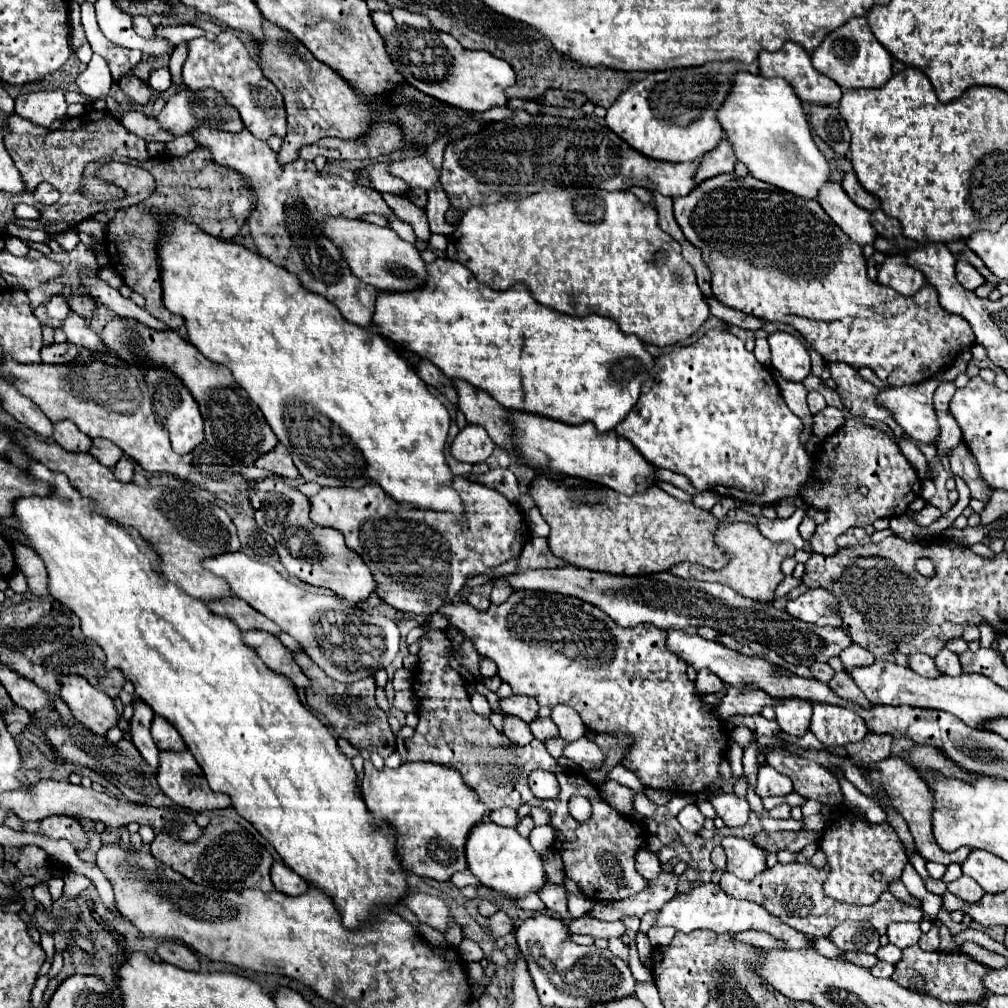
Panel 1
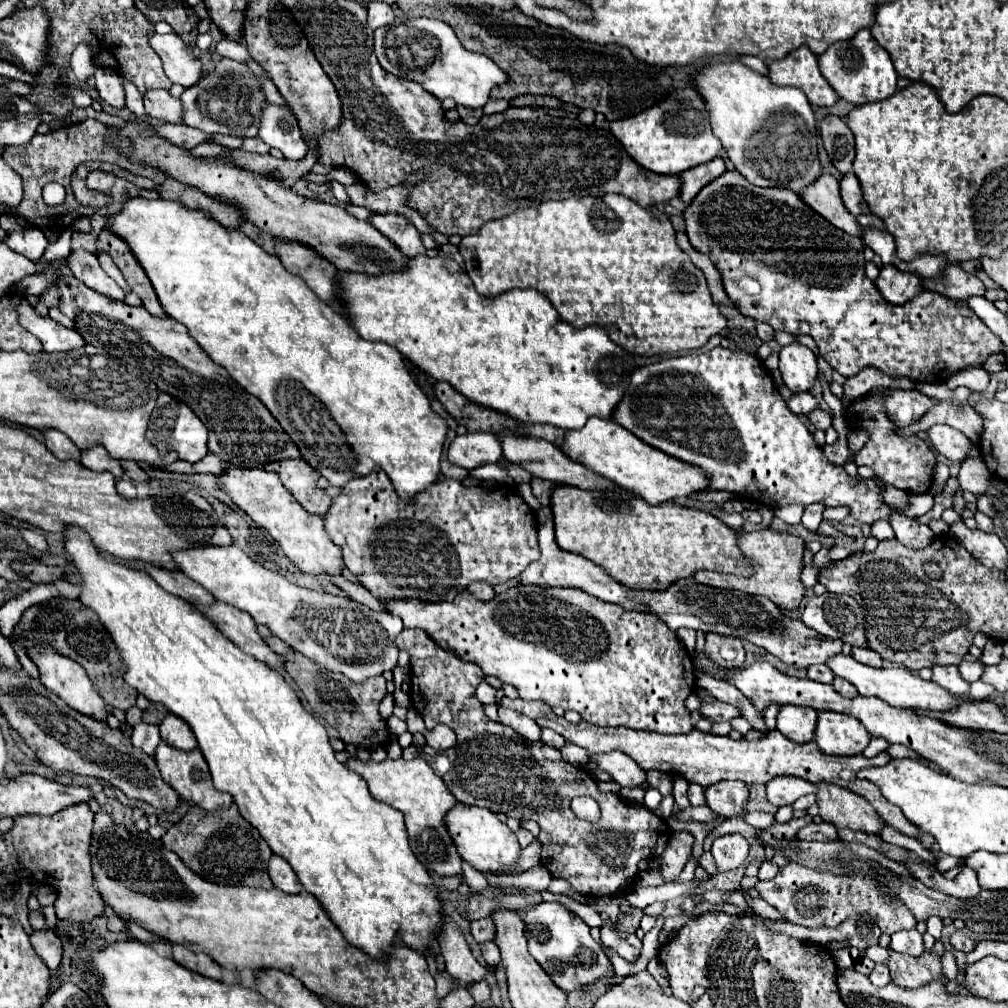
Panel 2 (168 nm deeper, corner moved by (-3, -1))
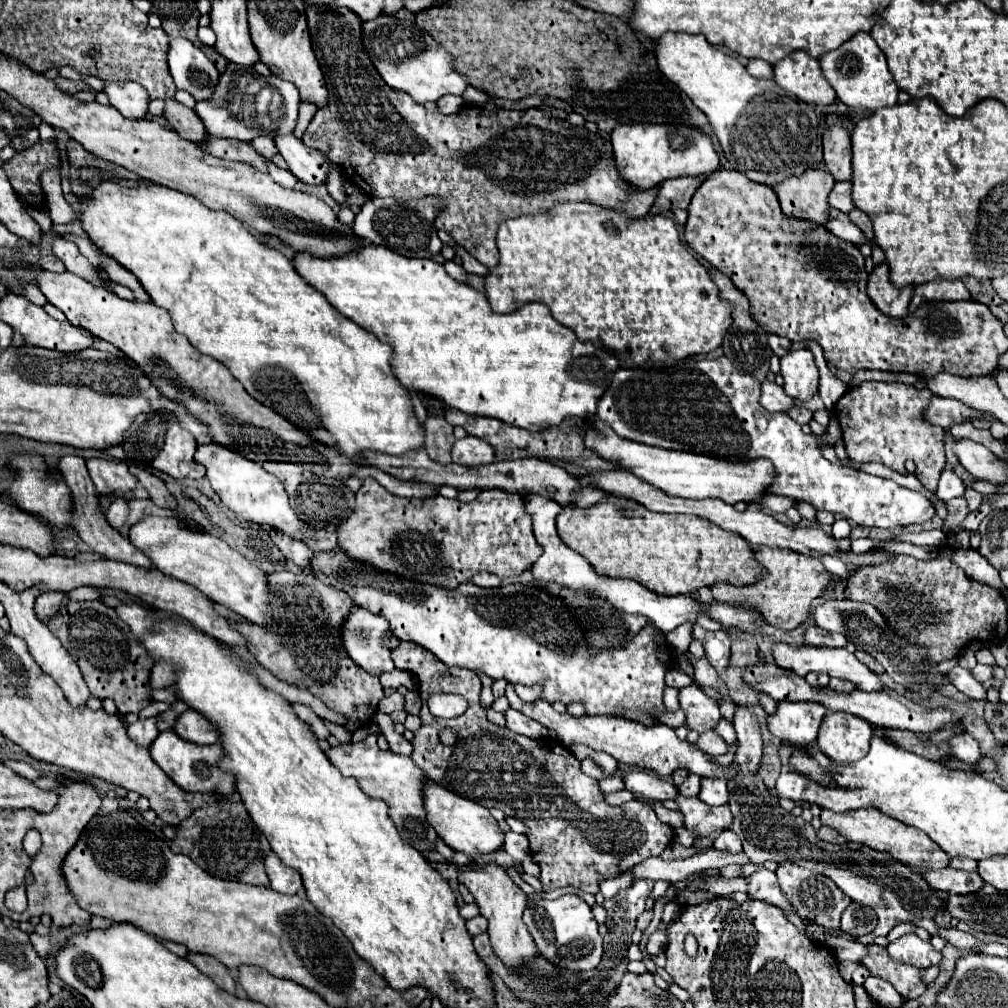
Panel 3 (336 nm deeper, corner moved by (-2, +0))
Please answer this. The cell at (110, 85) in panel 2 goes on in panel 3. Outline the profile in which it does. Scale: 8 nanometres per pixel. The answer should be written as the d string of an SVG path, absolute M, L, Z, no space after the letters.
M106 83L106 95L110 97L110 105L126 119L148 117L150 95L140 83Z

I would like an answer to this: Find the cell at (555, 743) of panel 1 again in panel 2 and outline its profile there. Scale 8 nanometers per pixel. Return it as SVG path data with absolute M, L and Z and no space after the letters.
M567 742L561 748L561 756L563 756L565 762L569 762L569 764L573 764L577 768L585 768L587 766L587 760L589 760L589 754L583 748L579 748L579 746L571 744L571 742Z

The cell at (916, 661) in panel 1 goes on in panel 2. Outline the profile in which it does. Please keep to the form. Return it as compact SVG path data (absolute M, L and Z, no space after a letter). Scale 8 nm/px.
M933 664L931 672L933 672L931 680L937 682L939 686L947 688L949 692L955 692L955 694L967 692L967 682L959 676L957 666L939 666L939 664Z

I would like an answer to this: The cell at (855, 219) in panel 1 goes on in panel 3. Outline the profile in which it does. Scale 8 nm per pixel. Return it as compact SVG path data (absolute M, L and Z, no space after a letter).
M806 169L800 177L788 177L772 189L778 195L786 217L824 225L828 219L828 193L832 191L832 185L834 177L828 171Z

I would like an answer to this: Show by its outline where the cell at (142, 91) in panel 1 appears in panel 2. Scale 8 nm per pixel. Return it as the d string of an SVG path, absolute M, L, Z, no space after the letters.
M147 90L143 96L145 112L153 120L163 122L181 122L181 104L179 98L169 96L167 90Z

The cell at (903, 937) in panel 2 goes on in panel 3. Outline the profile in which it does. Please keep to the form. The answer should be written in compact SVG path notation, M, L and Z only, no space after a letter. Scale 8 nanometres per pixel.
M908 933L900 939L896 939L894 943L890 943L888 945L888 955L896 963L914 965L918 969L940 965L940 961L942 961L942 953L936 951L930 941L922 941L914 933Z

